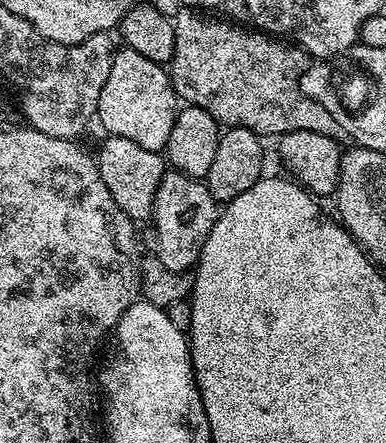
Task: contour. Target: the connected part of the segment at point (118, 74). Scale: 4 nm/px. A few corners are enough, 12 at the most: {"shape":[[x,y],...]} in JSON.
{"shape":[[117,48],[103,132],[160,153],[178,98],[169,70]]}

